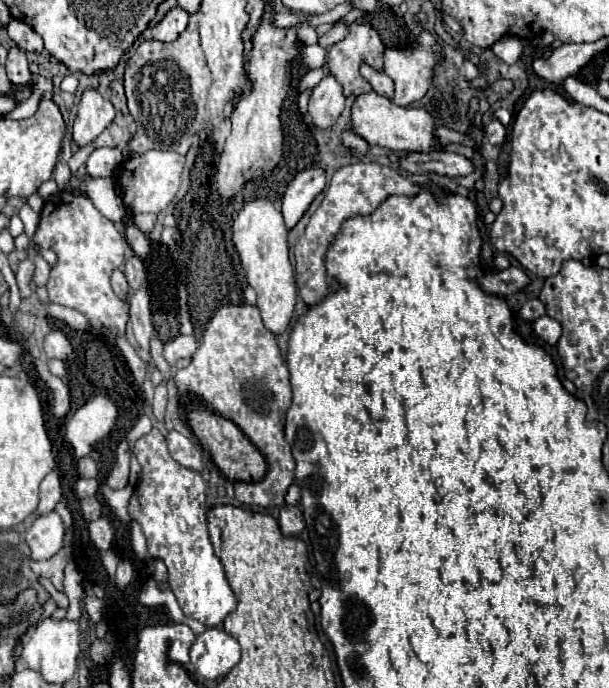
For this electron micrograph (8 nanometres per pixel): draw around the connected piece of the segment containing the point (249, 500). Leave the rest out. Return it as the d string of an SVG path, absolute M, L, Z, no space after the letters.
M220 306L210 318L202 344L190 364L176 372L178 398L198 396L216 414L232 420L250 442L264 454L268 472L260 482L234 482L236 498L242 504L282 506L284 494L294 480L294 458L284 440L284 418L292 404L288 368L280 354L276 336L262 324L258 306Z

